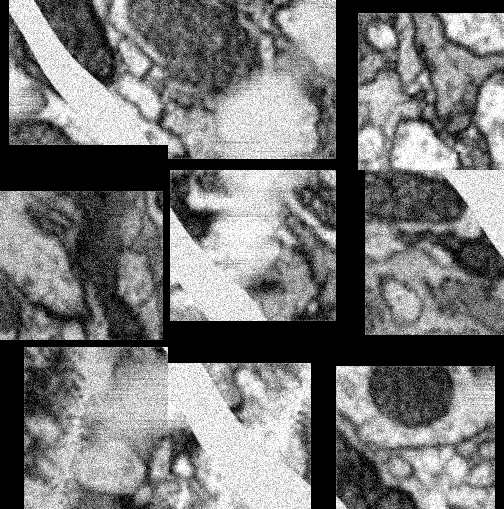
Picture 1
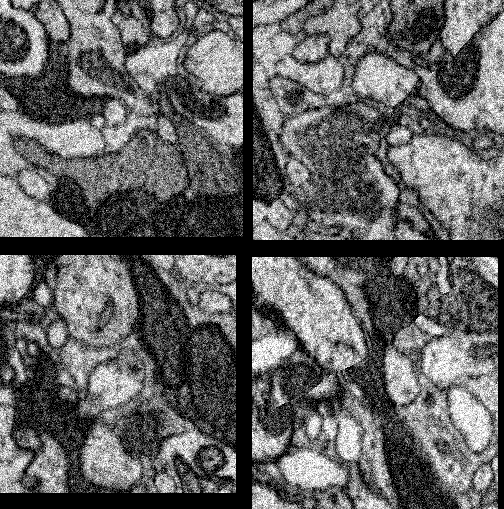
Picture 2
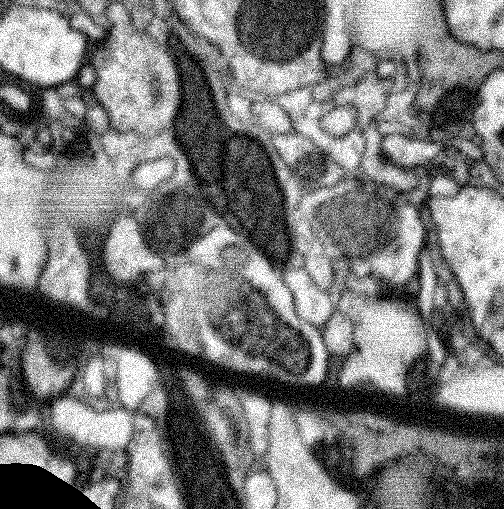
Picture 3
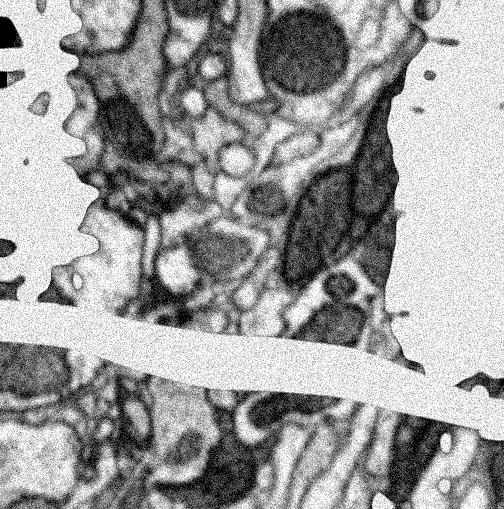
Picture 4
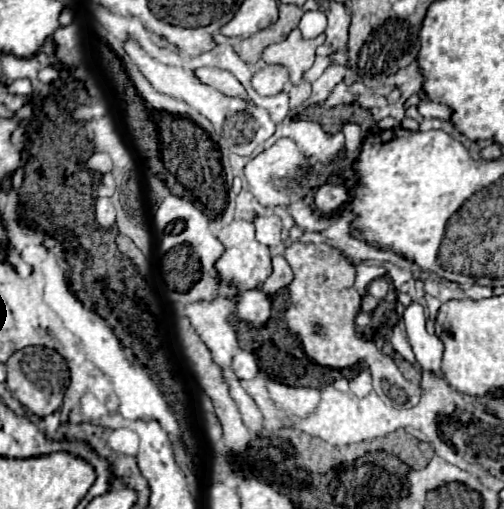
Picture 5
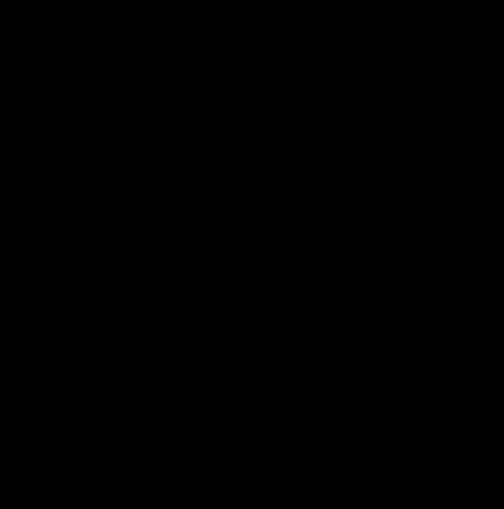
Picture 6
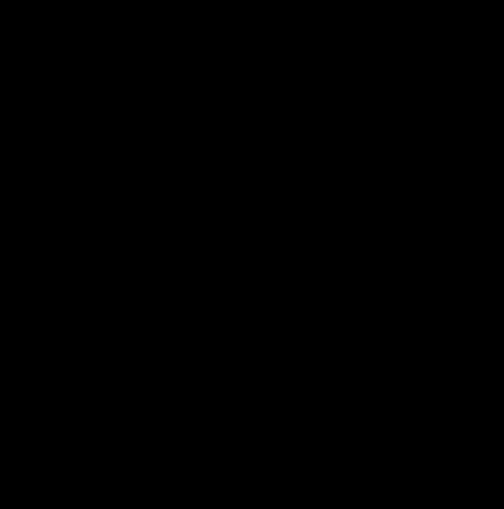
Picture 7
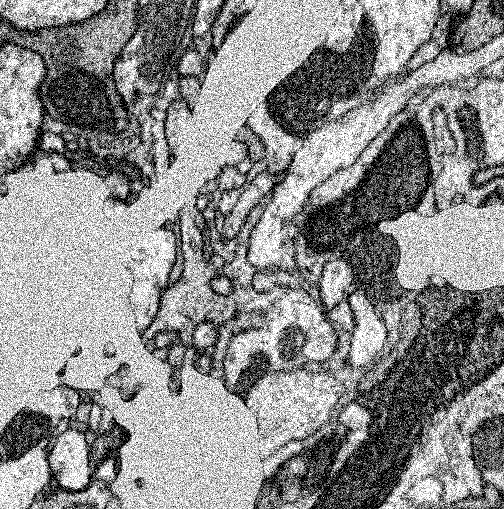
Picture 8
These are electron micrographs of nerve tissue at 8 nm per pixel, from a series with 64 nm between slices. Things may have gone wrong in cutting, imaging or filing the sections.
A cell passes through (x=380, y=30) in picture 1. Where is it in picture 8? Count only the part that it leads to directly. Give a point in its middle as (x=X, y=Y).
(x=192, y=64)

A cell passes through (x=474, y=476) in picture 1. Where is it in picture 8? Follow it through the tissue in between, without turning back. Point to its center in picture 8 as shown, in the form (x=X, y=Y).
(x=230, y=180)

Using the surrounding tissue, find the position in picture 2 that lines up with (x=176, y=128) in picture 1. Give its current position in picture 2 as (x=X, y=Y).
(x=60, y=1)

